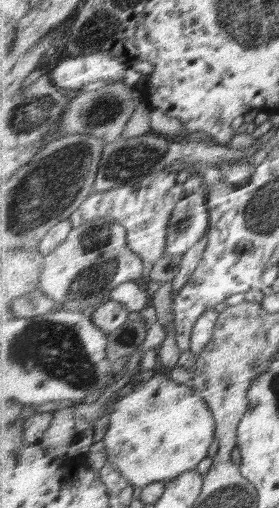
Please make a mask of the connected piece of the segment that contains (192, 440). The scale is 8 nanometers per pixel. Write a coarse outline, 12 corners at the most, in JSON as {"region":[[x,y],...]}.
{"region":[[156,374],[109,410],[108,461],[136,488],[196,470],[216,440],[206,400],[148,411]]}

